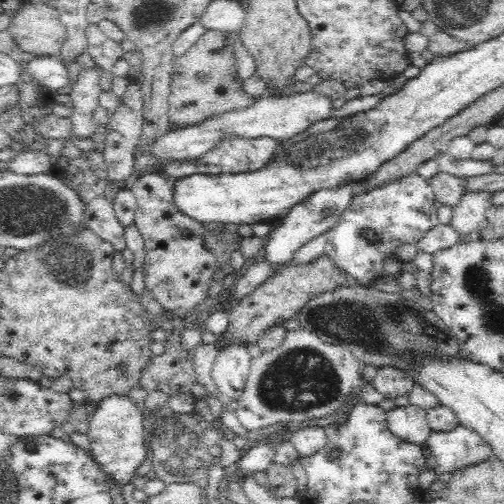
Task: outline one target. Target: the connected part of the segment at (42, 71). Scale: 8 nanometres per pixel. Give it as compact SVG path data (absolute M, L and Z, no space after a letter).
M55 56L33 57L28 62L19 64L21 72L27 72L50 93L68 84L66 67Z

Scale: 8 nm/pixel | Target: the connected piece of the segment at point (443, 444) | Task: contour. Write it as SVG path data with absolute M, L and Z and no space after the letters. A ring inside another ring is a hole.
M458 425L452 431L432 432L430 435L424 447L436 458L438 475L478 466L480 462L495 457L491 446L471 428Z

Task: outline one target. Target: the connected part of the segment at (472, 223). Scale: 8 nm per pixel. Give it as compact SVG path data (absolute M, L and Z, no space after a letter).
M480 192L464 195L452 209L452 218L448 225L458 233L458 237L474 235L478 224L484 220L486 211L491 208L492 194Z

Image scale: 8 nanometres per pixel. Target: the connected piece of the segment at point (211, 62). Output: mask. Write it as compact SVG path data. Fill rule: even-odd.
M206 31L180 57L174 57L171 89L168 97L169 122L200 123L202 120L231 111L245 109L260 96L248 95L238 76L232 47L219 32Z

